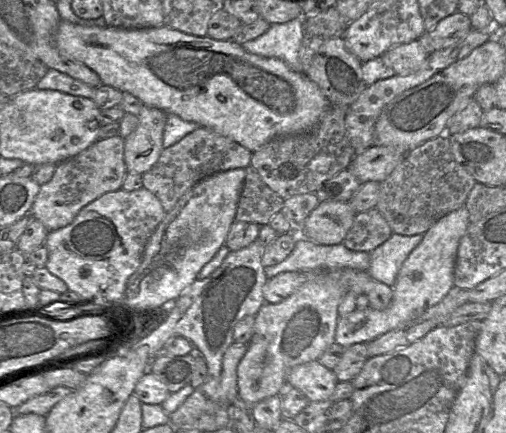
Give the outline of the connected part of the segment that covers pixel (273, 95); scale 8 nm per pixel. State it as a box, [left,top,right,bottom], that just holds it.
[55,20,330,153]

